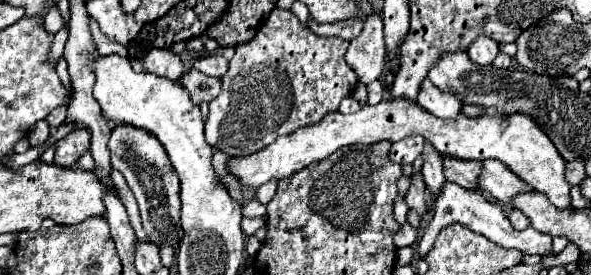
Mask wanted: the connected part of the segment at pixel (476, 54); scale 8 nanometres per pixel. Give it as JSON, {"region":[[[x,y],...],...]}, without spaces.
{"region":[[[479,36],[471,42],[471,46],[467,48],[467,54],[475,64],[485,66],[485,64],[491,64],[499,54],[499,44],[489,36]]]}

